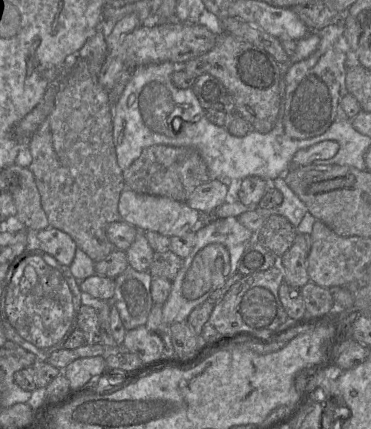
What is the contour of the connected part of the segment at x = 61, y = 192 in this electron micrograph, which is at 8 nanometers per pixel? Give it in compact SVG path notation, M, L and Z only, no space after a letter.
M97 30L85 41L83 46L78 50L75 57L73 57L73 67L56 95L53 110L45 119L45 121L39 126L39 128L35 131L29 142L29 152L31 154L32 160L30 165L28 166L28 169L32 172L34 176L35 184L40 194L41 206L48 218L50 227L54 227L67 233L76 243L77 248L85 252L94 262L103 260L111 252L117 250L114 244L109 241L106 229L110 223L122 220L118 212L118 203L121 192L125 188L122 170L119 168L119 165L117 163L116 151L113 143L112 117L113 108L116 102L114 104L111 104L108 93L103 89L103 87L98 81L98 75L101 66L105 60L106 54L107 45L104 35L100 30Z

